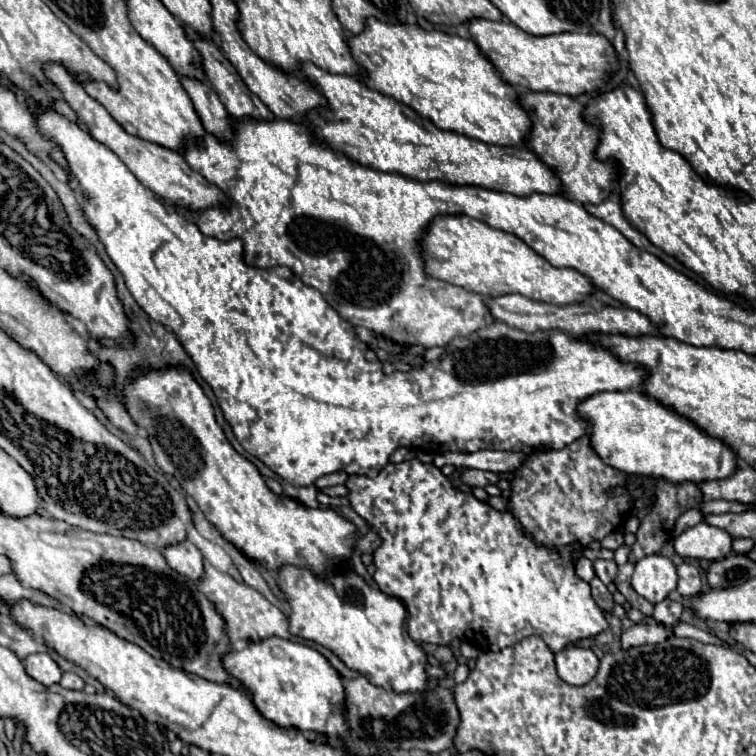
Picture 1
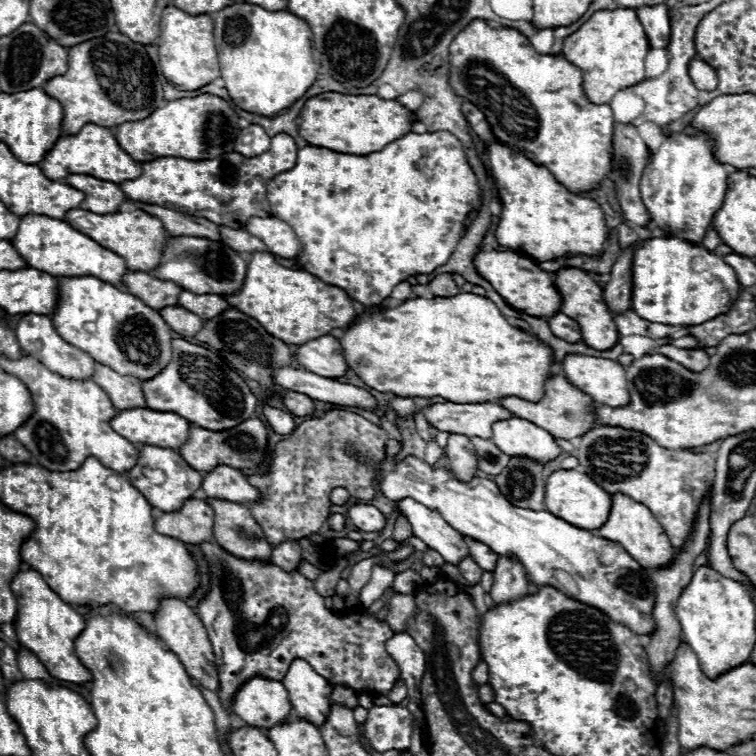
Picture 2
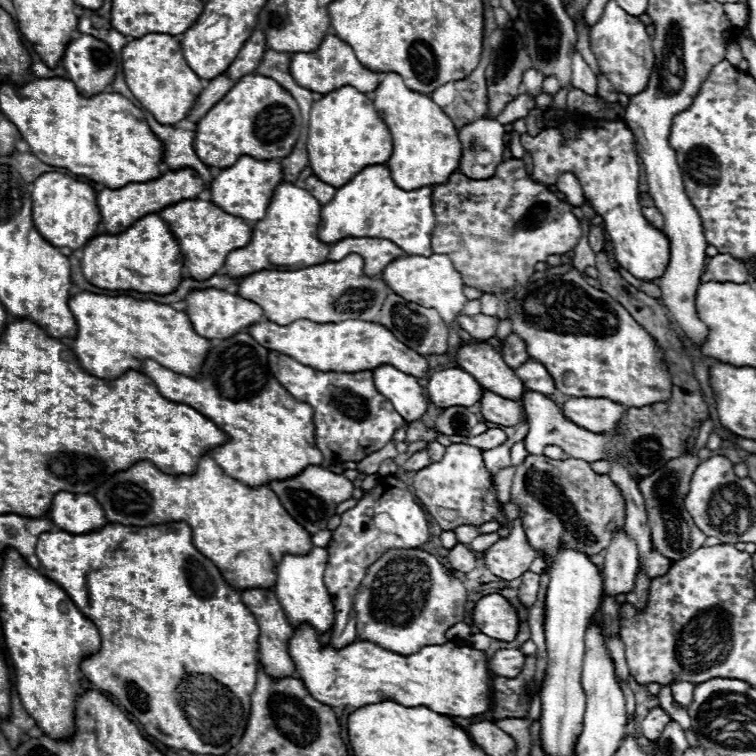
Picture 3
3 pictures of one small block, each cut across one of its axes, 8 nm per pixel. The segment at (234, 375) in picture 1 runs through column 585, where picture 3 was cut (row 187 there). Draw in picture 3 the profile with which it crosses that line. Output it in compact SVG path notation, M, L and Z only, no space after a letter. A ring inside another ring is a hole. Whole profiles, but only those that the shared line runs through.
M372 164L360 170L350 182L336 190L334 198L322 206L322 224L318 226L318 238L326 244L338 242L340 238L364 238L364 234L372 234L372 238L392 238L396 246L400 246L406 254L432 254L430 236L436 226L436 214L432 210L432 192L434 186L424 186L412 192L404 192L390 178L388 164Z

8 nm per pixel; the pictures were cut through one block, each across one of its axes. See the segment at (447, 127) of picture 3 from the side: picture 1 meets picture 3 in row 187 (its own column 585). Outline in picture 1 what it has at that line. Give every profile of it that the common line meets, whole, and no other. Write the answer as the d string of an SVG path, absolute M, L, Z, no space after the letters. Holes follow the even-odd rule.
M638 390L600 392L584 398L576 410L588 424L594 452L604 460L604 464L624 474L666 478L672 482L702 482L728 478L736 470L736 454L724 442L710 438L690 420Z

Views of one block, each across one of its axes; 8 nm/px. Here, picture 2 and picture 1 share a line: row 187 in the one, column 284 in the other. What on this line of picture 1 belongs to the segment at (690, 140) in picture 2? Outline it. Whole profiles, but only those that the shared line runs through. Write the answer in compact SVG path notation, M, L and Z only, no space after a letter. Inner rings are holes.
M266 638L222 660L228 674L238 678L250 692L262 716L282 728L298 728L344 740L350 732L344 720L344 682L332 664L314 648L282 638Z

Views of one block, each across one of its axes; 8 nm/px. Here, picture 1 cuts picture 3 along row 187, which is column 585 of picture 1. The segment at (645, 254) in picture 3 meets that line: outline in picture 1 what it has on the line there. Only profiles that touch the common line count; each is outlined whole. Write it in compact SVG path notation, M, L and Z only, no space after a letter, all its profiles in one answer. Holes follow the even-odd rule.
M418 458L394 464L390 462L374 480L370 480L368 476L360 476L360 474L350 474L346 480L346 488L348 488L348 500L352 504L352 508L378 532L378 536L382 538L380 548L374 552L374 580L378 584L378 588L388 594L394 596L398 600L404 602L406 610L408 610L408 634L414 642L418 644L450 644L454 638L460 640L468 640L474 646L478 646L480 650L502 650L506 646L512 646L516 642L520 642L526 636L540 636L548 648L552 652L560 652L562 648L566 648L572 642L596 636L600 632L604 632L608 628L608 622L604 618L604 612L598 608L598 604L592 600L590 594L590 584L580 580L576 576L576 558L574 552L580 552L582 546L576 544L566 544L564 548L544 548L544 544L536 544L536 540L532 540L532 536L528 536L524 532L524 528L520 528L520 522L510 514L510 512L498 512L494 510L488 502L480 502L474 494L464 494L458 488L452 486L450 478L444 476L440 472L440 468L436 468L434 464L424 464Z

